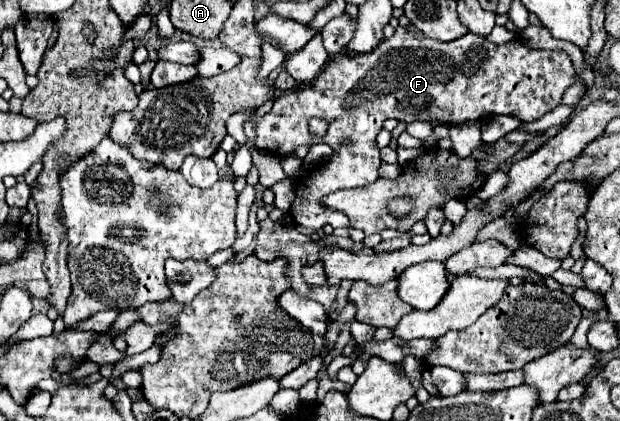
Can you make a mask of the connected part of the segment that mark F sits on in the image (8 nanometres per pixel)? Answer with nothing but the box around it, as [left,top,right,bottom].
[255,26,575,230]

